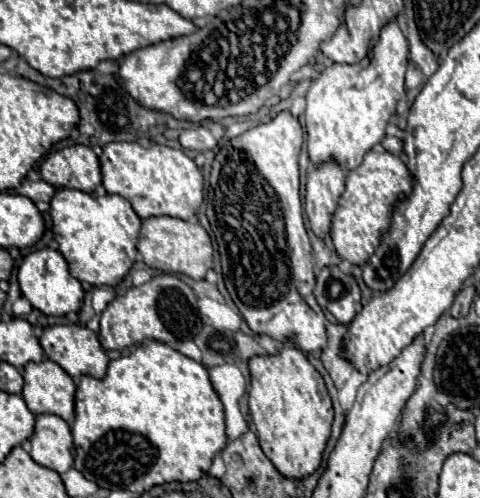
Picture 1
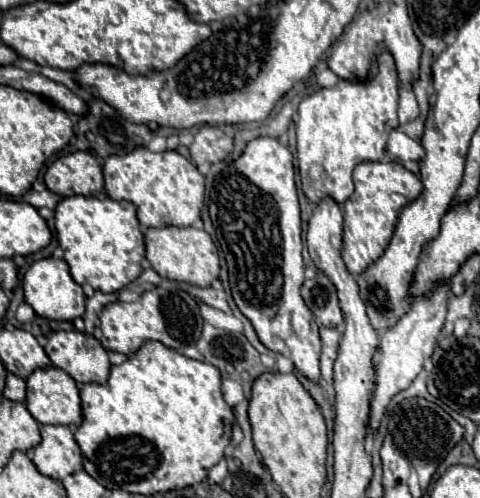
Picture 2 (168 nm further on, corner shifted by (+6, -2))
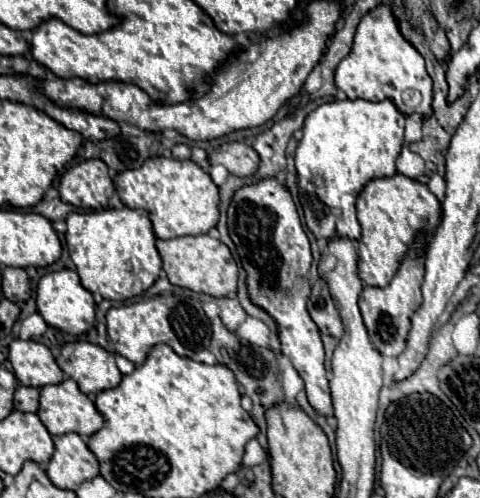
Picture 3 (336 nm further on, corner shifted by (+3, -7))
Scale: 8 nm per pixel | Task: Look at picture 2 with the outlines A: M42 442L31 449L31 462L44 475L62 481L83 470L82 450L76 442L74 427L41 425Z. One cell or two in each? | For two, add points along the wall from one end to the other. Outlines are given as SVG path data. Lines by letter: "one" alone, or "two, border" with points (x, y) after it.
A: one

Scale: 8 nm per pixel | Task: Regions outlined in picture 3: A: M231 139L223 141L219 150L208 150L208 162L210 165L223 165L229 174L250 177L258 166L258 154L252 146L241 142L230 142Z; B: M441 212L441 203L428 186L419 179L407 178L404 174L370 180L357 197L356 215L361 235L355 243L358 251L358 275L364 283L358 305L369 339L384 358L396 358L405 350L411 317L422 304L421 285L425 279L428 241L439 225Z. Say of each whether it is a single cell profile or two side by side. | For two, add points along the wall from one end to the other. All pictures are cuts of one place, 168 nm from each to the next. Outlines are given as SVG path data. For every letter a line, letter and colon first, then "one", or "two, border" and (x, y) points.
A: one
B: two, border (429, 237), (422, 230), (413, 239), (387, 284), (382, 287), (364, 285)

